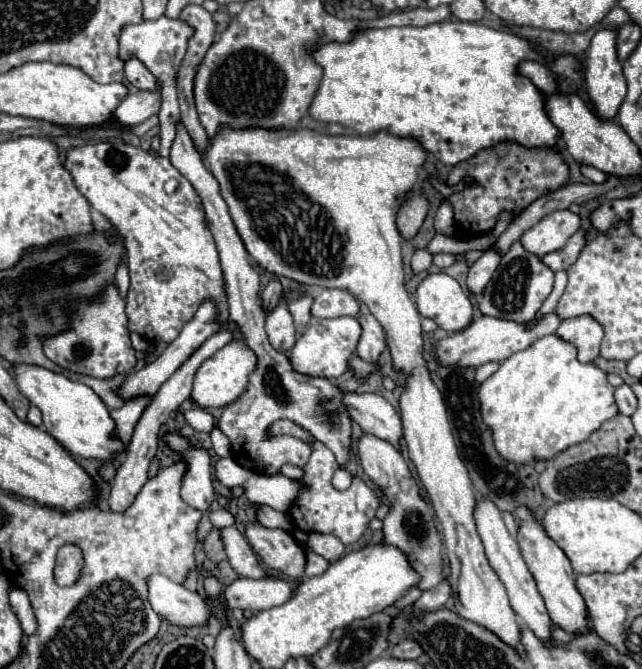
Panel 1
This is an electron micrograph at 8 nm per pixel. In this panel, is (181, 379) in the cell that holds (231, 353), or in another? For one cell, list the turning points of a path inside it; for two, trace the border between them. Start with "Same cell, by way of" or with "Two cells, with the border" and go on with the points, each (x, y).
Two cells, with the border (189, 398), (194, 376), (202, 362), (233, 341)

